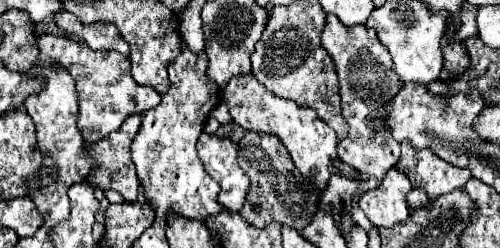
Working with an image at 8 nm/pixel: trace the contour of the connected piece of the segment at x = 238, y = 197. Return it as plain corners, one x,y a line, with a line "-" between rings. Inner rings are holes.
202,133
196,149
206,173
222,187
220,203
224,203
230,211
240,211
248,193
248,177
236,161
236,145
230,139

